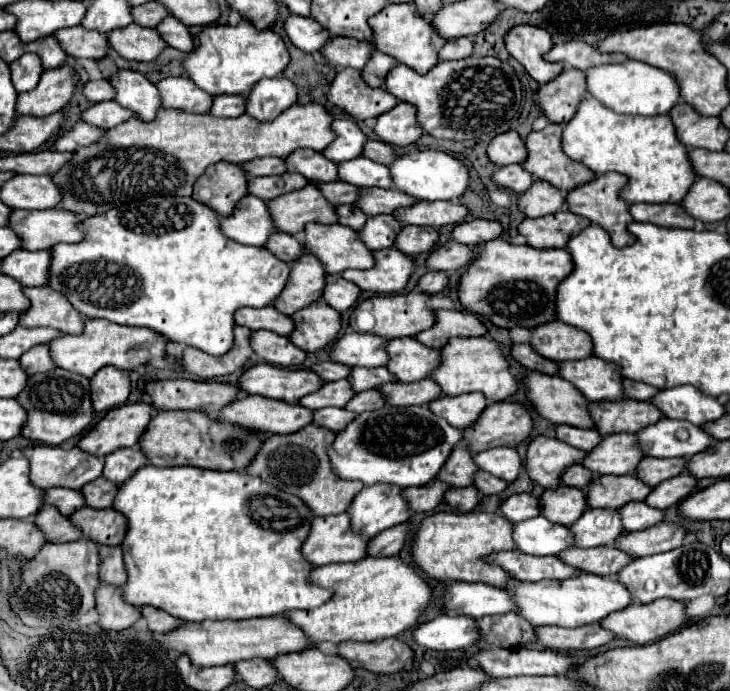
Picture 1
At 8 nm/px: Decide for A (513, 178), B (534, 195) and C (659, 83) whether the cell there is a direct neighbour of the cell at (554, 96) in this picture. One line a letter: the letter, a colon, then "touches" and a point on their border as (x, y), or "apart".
A: apart
B: apart
C: touches (586, 83)

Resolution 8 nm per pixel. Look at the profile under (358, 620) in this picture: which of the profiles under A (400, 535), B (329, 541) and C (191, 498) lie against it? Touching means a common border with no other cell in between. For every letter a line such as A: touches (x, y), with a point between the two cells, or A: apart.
A: touches (383, 556)
B: touches (342, 562)
C: touches (317, 585)

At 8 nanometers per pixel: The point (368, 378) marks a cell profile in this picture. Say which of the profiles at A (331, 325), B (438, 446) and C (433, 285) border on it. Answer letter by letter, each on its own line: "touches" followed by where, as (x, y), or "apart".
A: apart
B: apart
C: apart

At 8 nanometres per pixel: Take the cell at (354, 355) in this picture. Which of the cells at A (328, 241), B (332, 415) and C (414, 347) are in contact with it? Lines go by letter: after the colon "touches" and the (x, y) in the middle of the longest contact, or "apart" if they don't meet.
A: apart
B: apart
C: touches (388, 353)

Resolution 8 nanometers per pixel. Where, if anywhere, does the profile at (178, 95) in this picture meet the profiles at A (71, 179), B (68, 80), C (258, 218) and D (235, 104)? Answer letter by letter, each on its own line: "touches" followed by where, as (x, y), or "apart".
A: touches (185, 110)
B: apart
C: apart
D: touches (212, 104)

